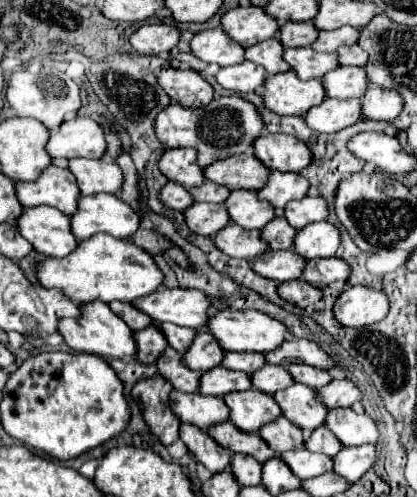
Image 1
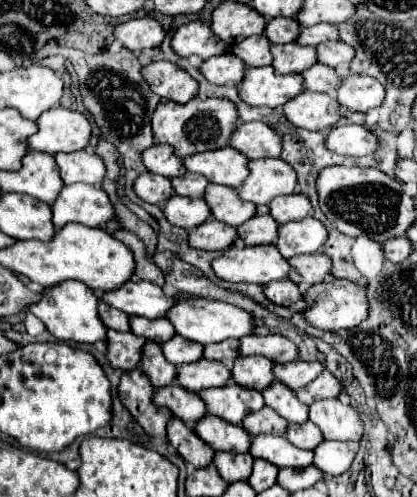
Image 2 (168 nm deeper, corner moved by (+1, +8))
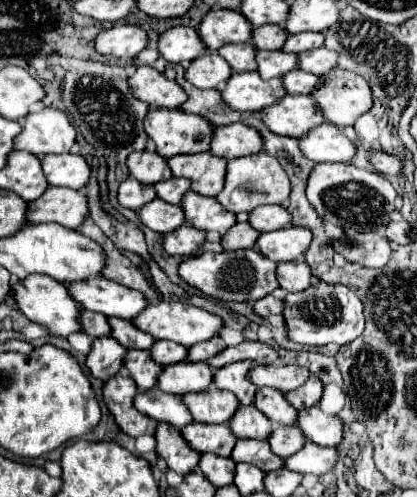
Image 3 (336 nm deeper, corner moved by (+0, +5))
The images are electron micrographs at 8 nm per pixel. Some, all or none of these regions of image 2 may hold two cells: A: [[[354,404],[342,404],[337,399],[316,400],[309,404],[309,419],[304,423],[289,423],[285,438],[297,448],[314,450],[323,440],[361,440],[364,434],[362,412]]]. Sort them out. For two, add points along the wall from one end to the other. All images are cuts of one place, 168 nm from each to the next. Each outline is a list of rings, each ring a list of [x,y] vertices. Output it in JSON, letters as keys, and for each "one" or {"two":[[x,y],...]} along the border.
{"A":{"two":[[309,418],[318,428],[325,438]]}}

